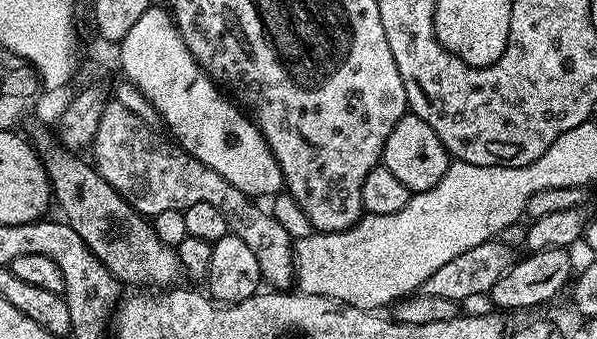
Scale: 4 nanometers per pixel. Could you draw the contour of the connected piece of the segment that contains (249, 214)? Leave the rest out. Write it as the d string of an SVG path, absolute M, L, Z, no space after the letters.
M110 100L106 104L99 119L99 127L93 136L92 153L91 161L99 171L99 175L103 175L103 179L107 179L107 183L111 183L111 187L115 187L117 194L132 209L136 209L142 217L151 219L155 215L159 215L159 211L171 211L172 209L183 211L187 207L191 207L193 201L211 203L211 207L216 207L222 213L223 219L227 219L229 232L234 233L239 239L243 239L243 243L247 243L247 247L251 247L251 251L259 263L262 282L266 286L277 291L285 291L294 284L293 246L295 241L283 229L282 224L276 221L272 212L268 208L260 209L257 206L260 204L254 198L248 197L243 191L239 191L239 187L227 183L227 179L223 179L223 175L211 171L211 167L196 161L180 145L172 140L166 139L164 141L163 138L156 137L123 102Z

